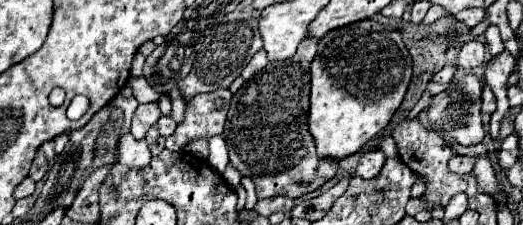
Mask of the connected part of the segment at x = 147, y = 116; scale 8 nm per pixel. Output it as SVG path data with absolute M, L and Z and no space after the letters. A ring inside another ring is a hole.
M149 102L149 104L139 104L135 114L133 114L133 120L131 120L131 134L133 138L137 140L143 140L147 130L157 122L157 118L161 116L159 112L159 106L157 102Z

